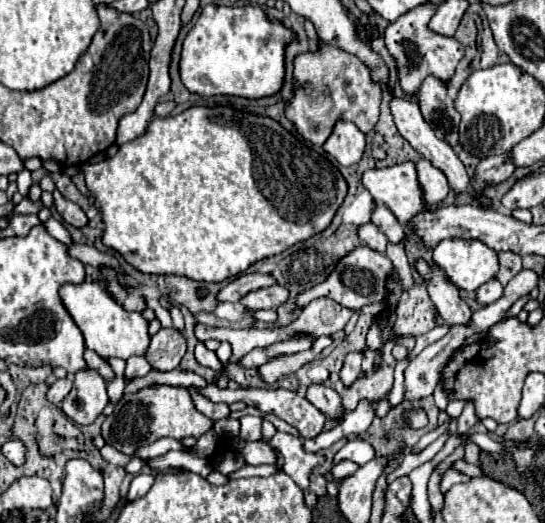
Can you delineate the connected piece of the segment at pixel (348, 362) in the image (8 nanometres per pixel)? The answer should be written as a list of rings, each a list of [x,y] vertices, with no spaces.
[[[349,354],[345,358],[345,364],[343,364],[343,370],[341,370],[341,382],[345,388],[349,388],[361,374],[361,362],[363,362],[363,356],[361,354]]]

